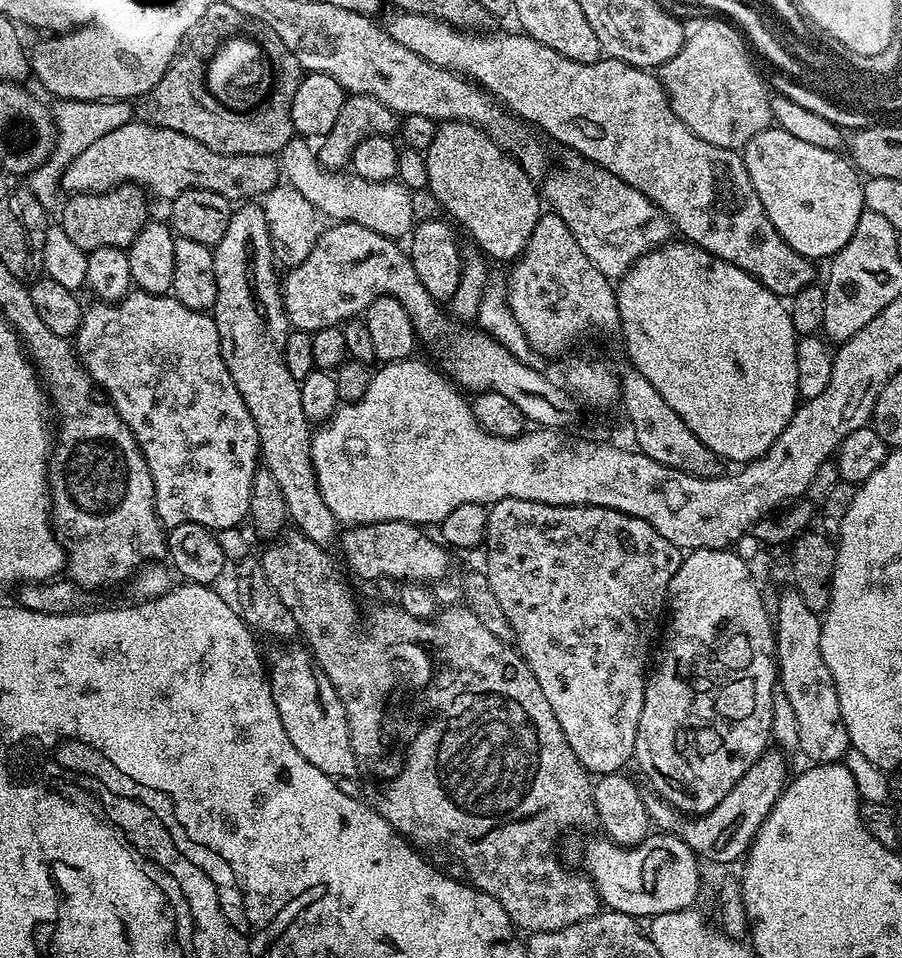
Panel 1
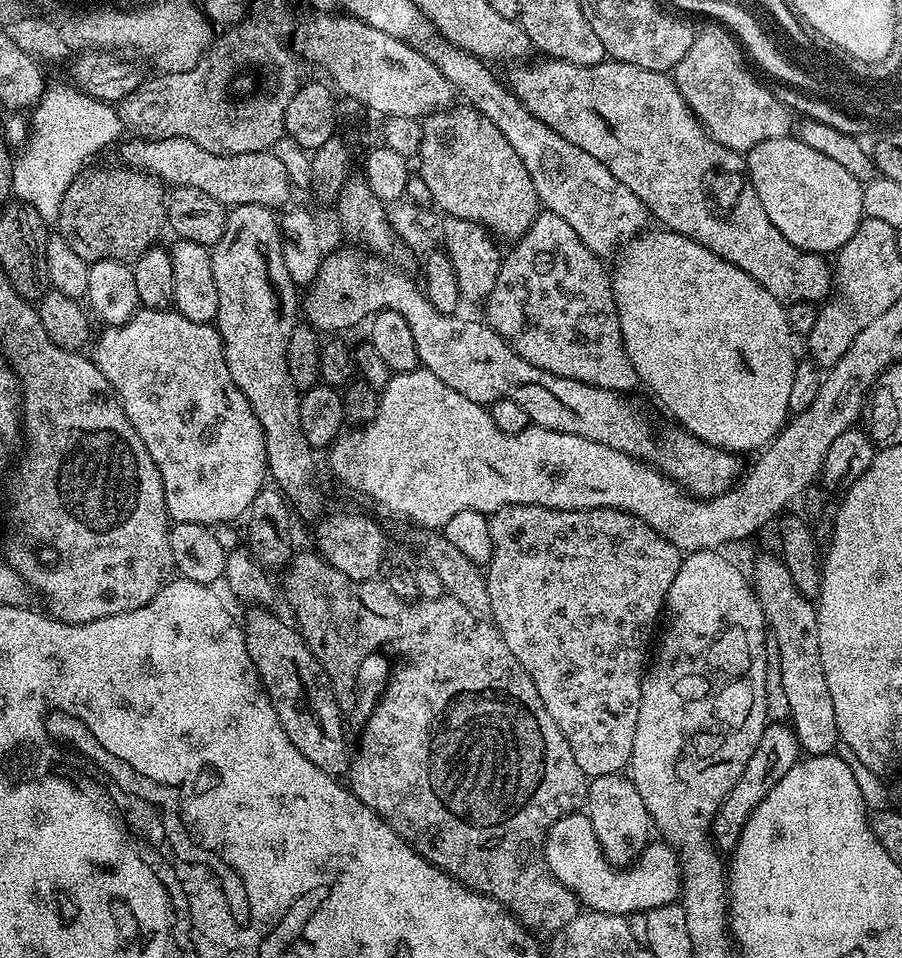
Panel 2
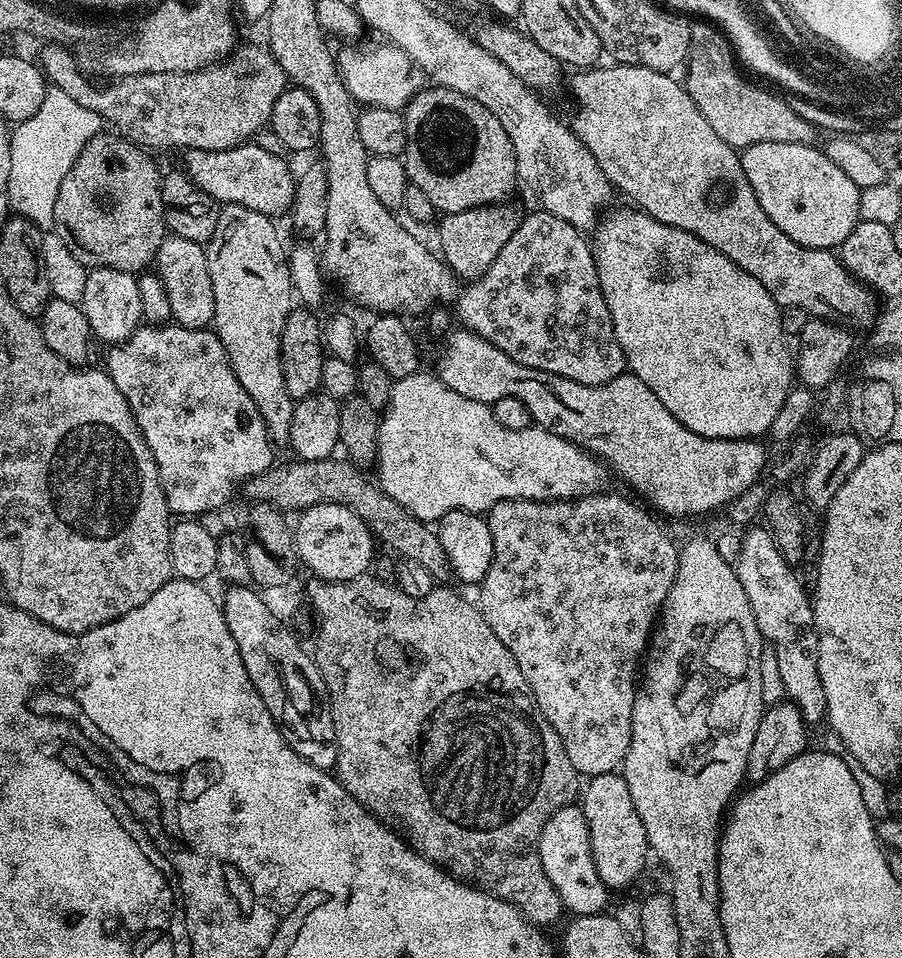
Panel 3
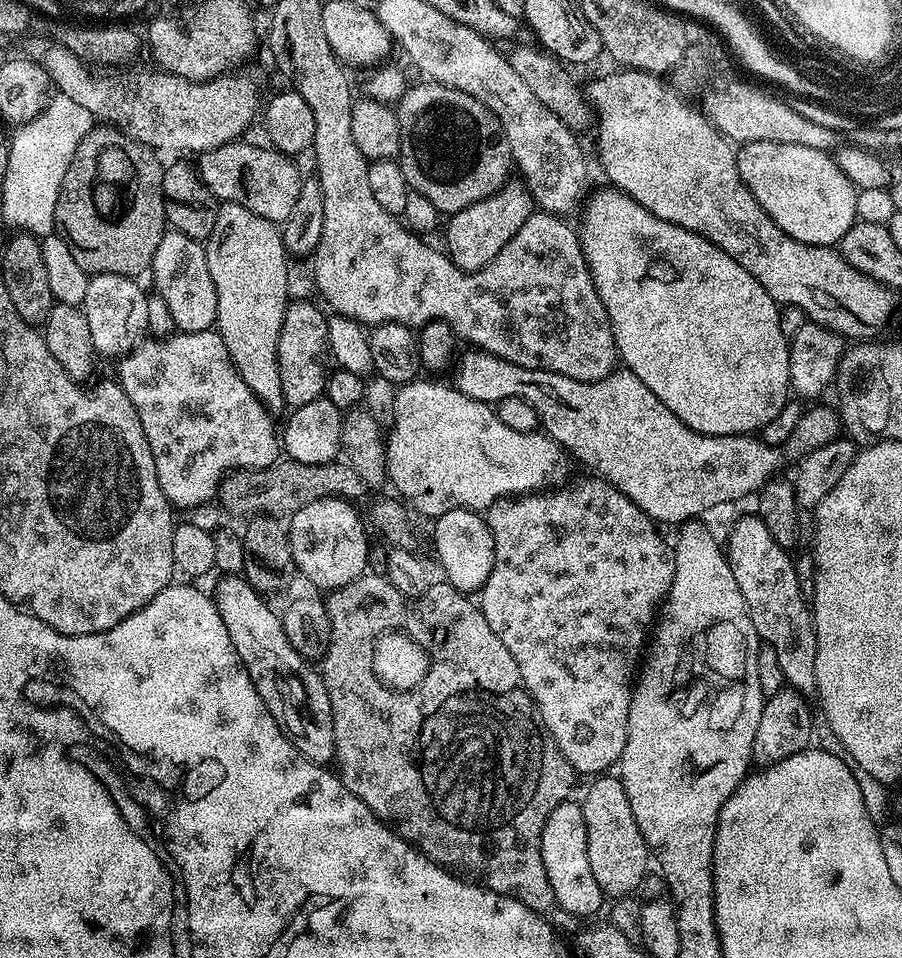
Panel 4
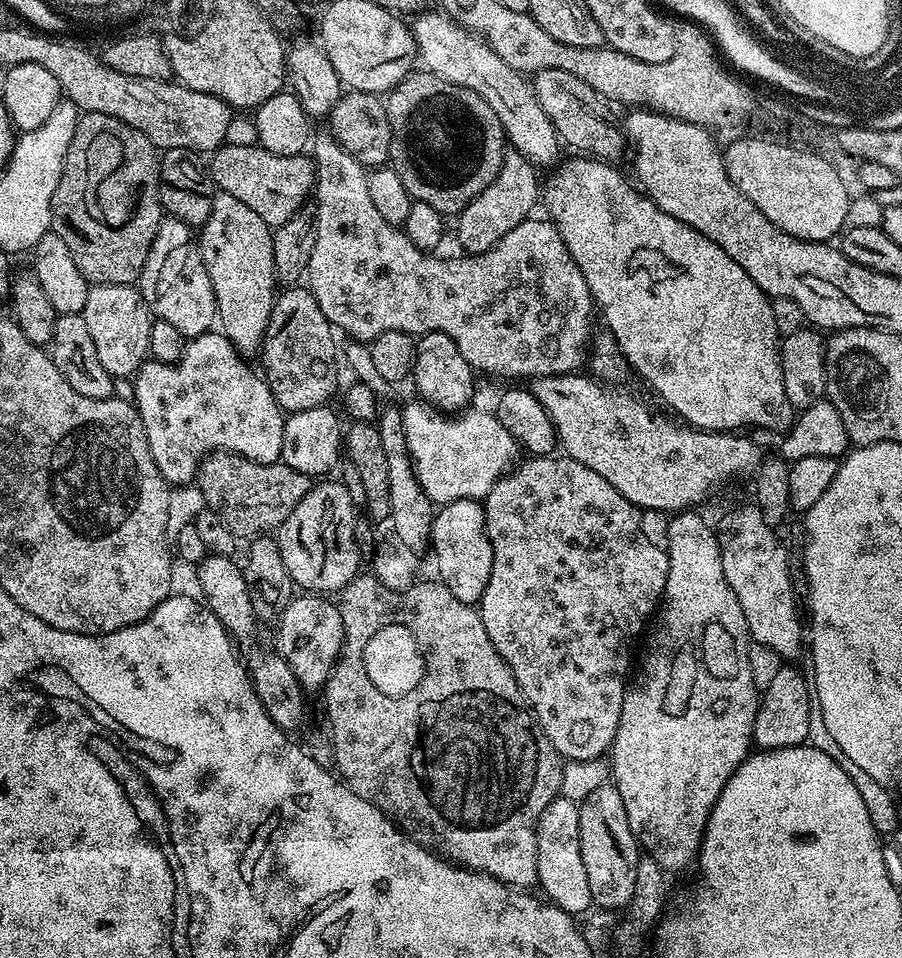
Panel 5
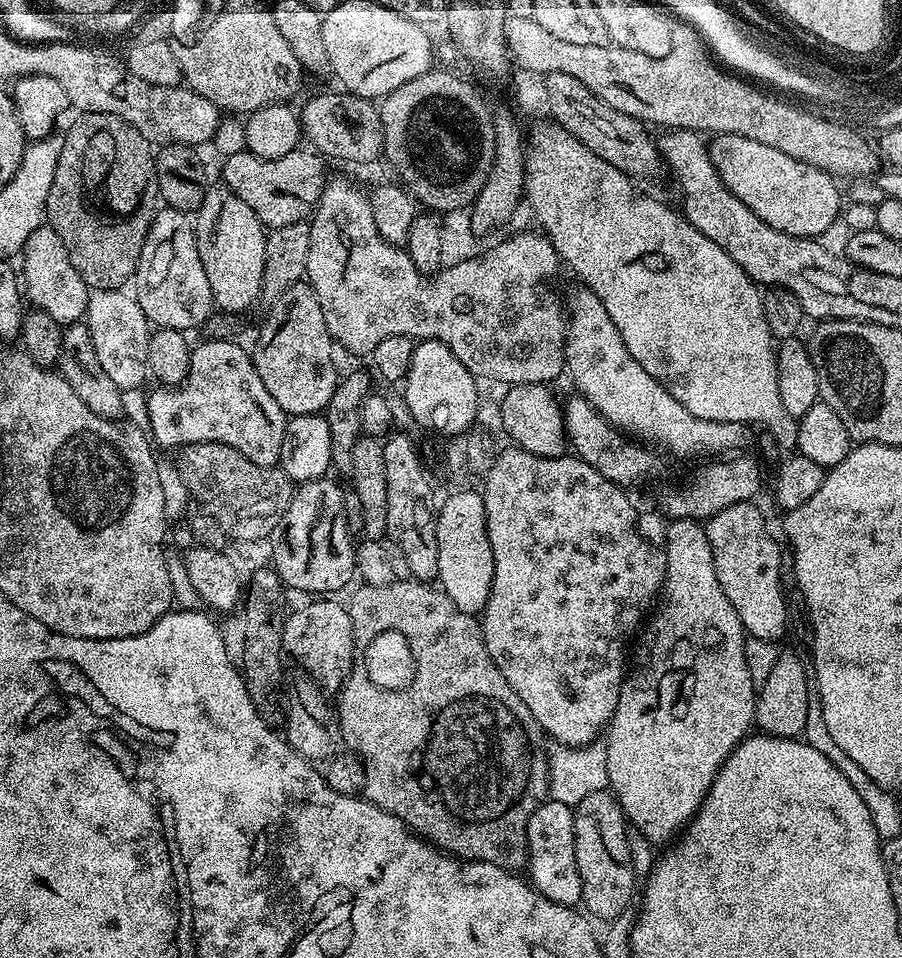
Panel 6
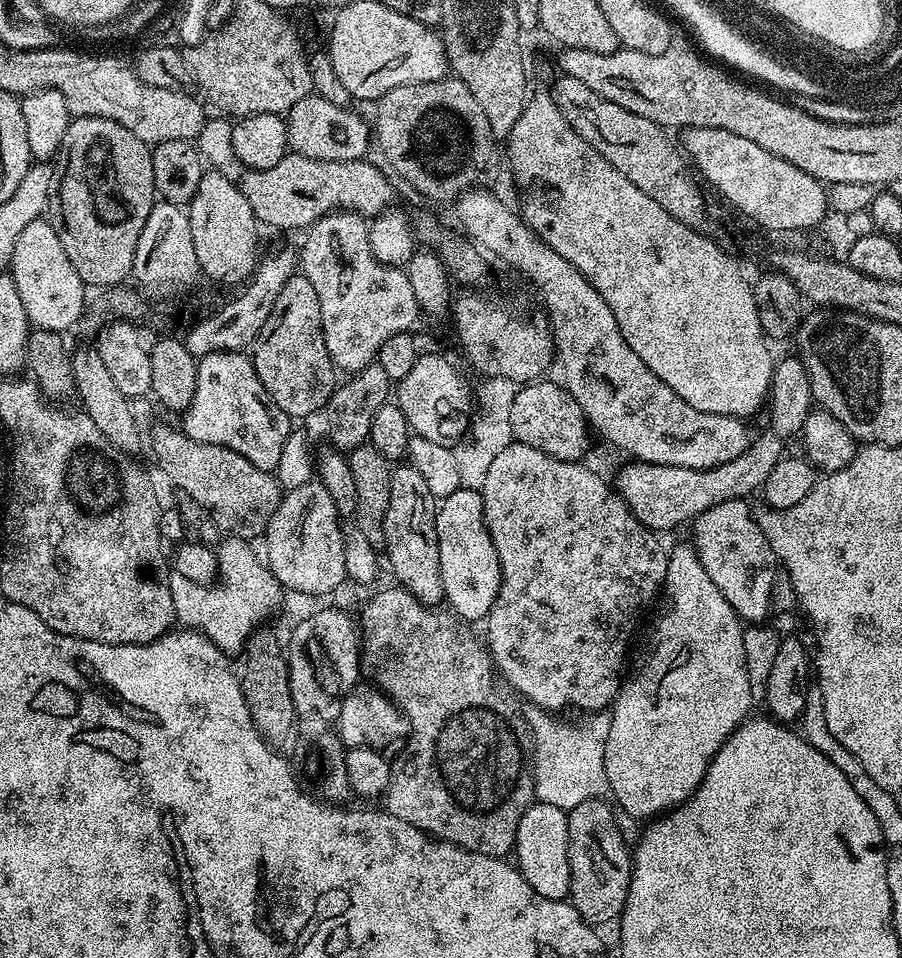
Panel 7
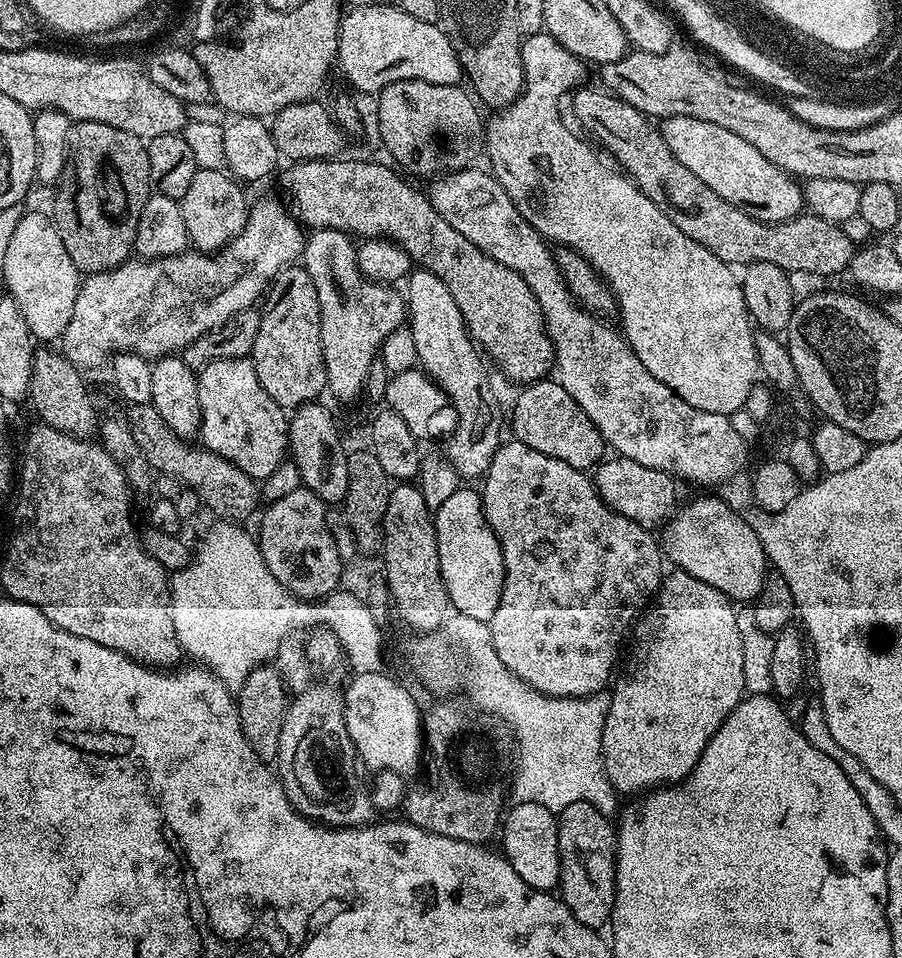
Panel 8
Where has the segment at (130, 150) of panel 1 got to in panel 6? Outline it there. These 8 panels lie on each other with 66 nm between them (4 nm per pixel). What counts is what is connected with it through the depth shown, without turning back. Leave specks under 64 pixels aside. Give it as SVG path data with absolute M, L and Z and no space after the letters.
M247 150L225 156L222 160L223 187L238 194L238 198L242 198L242 202L246 202L246 206L250 206L250 210L254 210L254 214L258 214L260 221L269 229L299 224L315 209L326 183L325 161L315 151L302 151L292 151L273 161L267 161Z

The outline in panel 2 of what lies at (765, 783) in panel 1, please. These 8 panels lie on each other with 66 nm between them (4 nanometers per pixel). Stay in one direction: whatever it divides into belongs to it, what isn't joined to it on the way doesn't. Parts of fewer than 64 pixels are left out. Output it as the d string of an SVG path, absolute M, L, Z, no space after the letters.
M784 722L769 723L764 729L762 738L758 738L758 746L754 746L750 762L746 762L746 770L742 770L742 778L734 782L734 790L730 790L730 794L722 802L722 806L716 811L716 817L712 820L710 835L721 853L731 853L736 847L749 814L756 809L758 802L762 802L762 798L766 798L766 794L770 794L770 790L774 790L774 786L778 786L778 782L782 782L782 778L786 778L787 772L801 758L796 731Z

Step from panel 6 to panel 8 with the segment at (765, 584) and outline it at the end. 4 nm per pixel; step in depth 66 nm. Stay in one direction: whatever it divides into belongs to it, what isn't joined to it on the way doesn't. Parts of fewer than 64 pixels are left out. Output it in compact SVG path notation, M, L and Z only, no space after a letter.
M704 495L708 496L689 499L669 516L668 523L662 528L663 555L669 565L698 578L698 582L706 582L706 586L714 586L714 590L729 600L755 601L770 573L768 555L762 550L762 542L758 534L742 522L740 514L719 495Z

